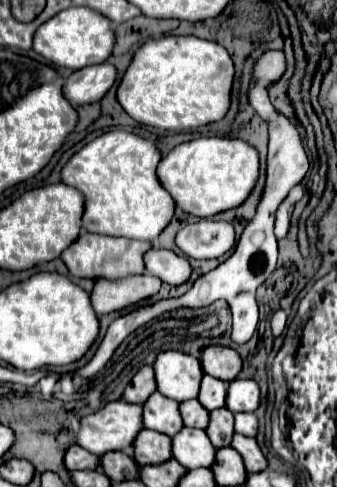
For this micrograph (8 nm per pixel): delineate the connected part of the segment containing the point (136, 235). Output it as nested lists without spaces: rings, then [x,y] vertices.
[[[123,130],[105,132],[75,152],[61,170],[61,182],[79,190],[85,198],[83,230],[131,240],[155,240],[175,210],[173,198],[155,178],[159,158],[153,140]]]

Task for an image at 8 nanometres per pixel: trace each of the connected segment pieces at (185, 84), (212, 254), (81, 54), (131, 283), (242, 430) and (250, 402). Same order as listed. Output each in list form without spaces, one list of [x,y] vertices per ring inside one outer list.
[[[165,34],[133,54],[119,86],[117,102],[139,124],[159,130],[187,130],[221,120],[229,110],[233,62],[229,52],[197,36]]]
[[[199,220],[181,228],[175,244],[187,258],[219,258],[233,248],[235,230],[229,222]]]
[[[67,8],[55,18],[43,22],[33,36],[33,50],[55,68],[79,70],[85,66],[101,64],[109,58],[113,48],[113,28],[99,12],[91,8]]]
[[[131,274],[125,278],[109,280],[109,278],[95,278],[91,290],[91,306],[97,314],[109,314],[131,304],[137,304],[149,296],[153,296],[161,280],[149,274]]]
[[[235,414],[235,432],[245,436],[255,436],[257,434],[255,414]]]
[[[235,378],[229,382],[225,408],[231,412],[255,412],[259,406],[259,386],[255,380]]]

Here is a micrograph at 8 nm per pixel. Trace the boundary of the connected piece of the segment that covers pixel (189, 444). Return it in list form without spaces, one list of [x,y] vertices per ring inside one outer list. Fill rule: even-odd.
[[[181,428],[173,438],[171,438],[171,452],[173,458],[185,466],[187,470],[191,468],[209,468],[215,456],[215,448],[211,446],[205,430],[197,428]]]

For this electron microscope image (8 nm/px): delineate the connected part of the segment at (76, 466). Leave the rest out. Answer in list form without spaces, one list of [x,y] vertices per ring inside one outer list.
[[[71,444],[65,450],[63,462],[65,462],[67,470],[97,470],[99,468],[99,456],[83,450],[77,444]]]

